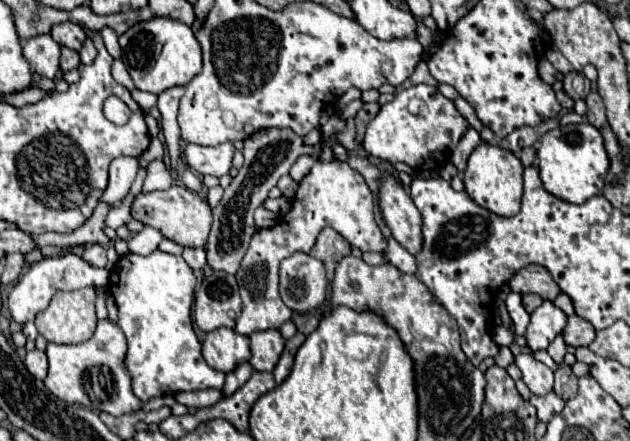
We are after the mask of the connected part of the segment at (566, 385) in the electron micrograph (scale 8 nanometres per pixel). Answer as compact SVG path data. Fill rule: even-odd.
M564 363L558 365L554 377L556 377L554 393L558 397L562 397L564 401L568 401L570 397L574 397L578 393L578 379L576 379L576 375L572 373L572 369L568 365L564 365Z

